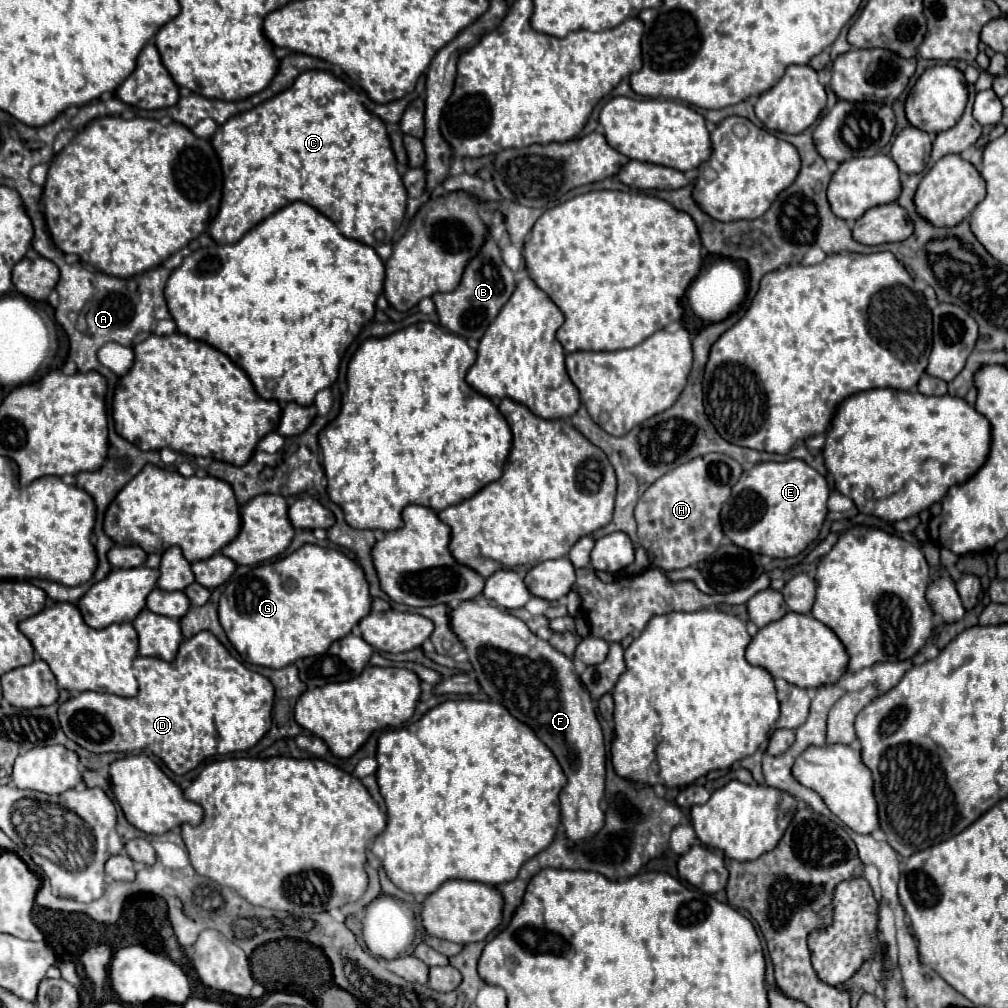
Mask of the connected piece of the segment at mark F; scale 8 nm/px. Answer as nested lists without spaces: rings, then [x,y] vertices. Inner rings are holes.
[[[473,598],[451,608],[449,624],[465,646],[481,690],[527,724],[561,764],[567,776],[567,784],[559,794],[567,836],[581,840],[595,834],[605,820],[601,810],[605,794],[605,742],[593,698],[583,688],[573,660],[557,652],[547,640],[537,638],[517,616],[497,606],[481,606]]]

